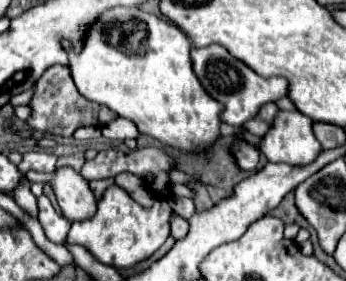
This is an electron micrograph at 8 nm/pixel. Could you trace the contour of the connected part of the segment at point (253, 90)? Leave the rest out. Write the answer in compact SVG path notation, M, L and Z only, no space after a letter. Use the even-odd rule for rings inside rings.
M210 43L208 47L200 47L200 49L192 49L192 63L196 67L196 77L200 79L202 87L218 101L224 105L224 111L220 113L222 121L234 127L240 127L246 119L254 117L254 111L258 111L258 107L262 103L268 101L276 101L280 97L286 97L286 79L282 77L260 77L256 75L250 67L246 67L244 63L240 63L238 59L234 59L222 45L218 43Z

